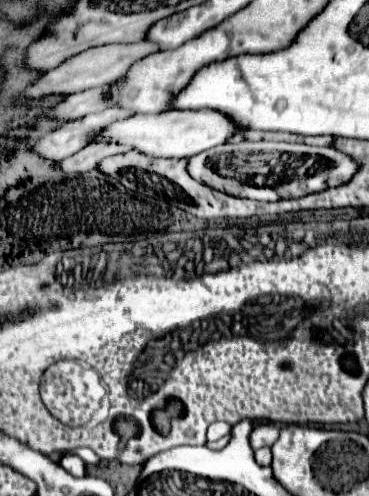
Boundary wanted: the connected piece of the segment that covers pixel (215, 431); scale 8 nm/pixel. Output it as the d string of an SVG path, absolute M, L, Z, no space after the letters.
M216 421L216 423L212 423L210 427L208 427L208 441L218 441L220 437L224 437L224 435L228 435L230 433L230 429L232 429L232 425L228 425L228 423L224 423L224 421Z

